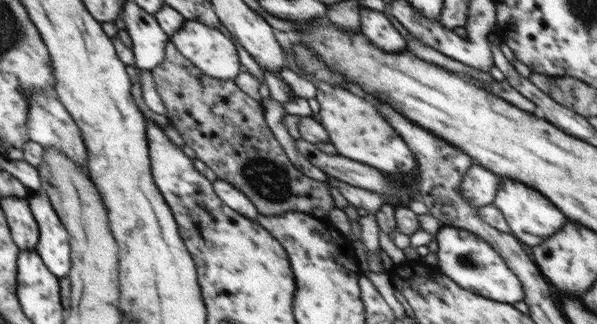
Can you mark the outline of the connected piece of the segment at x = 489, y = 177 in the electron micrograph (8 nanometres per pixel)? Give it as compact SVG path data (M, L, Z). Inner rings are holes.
M472 165L461 180L460 194L481 208L494 203L499 182L500 176L491 170L481 165Z

